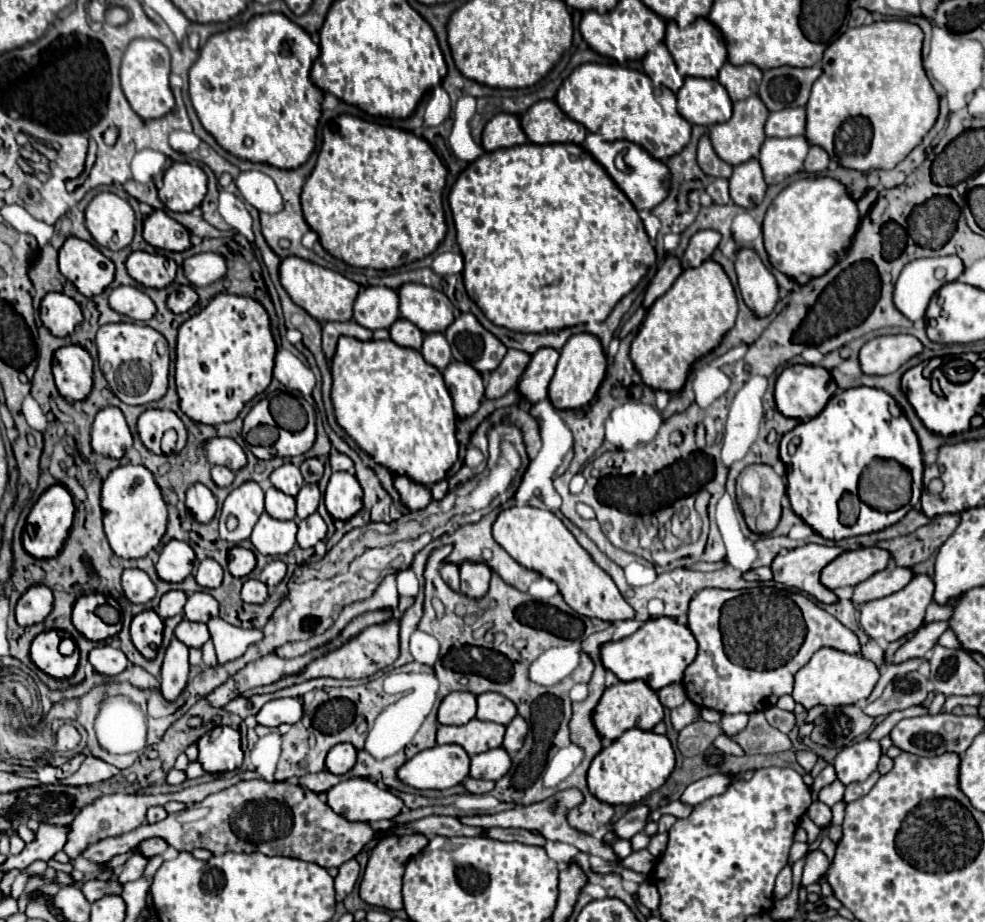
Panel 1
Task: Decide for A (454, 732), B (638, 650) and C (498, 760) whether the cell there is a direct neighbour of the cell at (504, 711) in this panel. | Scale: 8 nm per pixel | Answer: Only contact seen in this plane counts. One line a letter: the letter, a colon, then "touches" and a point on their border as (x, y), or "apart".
A: touches (490, 721)
B: apart
C: apart

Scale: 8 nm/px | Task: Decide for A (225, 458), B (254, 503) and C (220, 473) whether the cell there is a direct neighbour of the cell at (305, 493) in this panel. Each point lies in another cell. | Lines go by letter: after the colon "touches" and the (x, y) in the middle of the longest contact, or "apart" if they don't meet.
A: apart
B: apart
C: apart

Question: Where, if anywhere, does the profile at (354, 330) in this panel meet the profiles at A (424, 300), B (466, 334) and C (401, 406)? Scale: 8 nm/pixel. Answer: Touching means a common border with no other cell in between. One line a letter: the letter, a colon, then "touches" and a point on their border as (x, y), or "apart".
A: apart
B: apart
C: touches (351, 337)

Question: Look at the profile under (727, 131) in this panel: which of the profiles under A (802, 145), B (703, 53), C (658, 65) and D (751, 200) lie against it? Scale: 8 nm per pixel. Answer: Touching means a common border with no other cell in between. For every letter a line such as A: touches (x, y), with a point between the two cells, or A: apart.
A: touches (760, 147)
B: apart
C: apart
D: touches (745, 162)

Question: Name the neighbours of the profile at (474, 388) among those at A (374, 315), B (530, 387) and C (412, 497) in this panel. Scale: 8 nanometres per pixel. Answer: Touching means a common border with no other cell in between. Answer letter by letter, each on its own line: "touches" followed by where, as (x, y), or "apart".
A: apart
B: apart
C: apart

